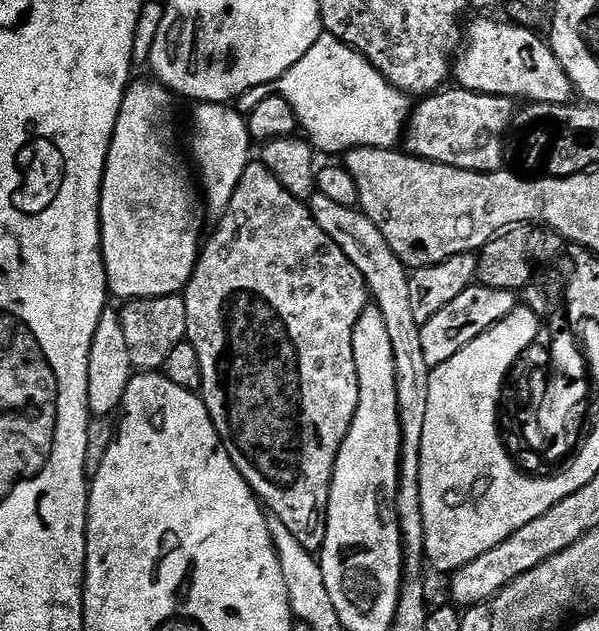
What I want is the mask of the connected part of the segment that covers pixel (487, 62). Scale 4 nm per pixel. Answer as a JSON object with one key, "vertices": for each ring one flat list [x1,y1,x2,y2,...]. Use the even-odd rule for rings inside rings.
{"vertices":[[477,16,473,23,466,25,463,30,463,45,459,50,459,57,452,63,451,74,456,85,462,90,474,90,480,94,503,96,514,100,524,100,532,104,564,104,574,101,575,91,571,80,563,72,559,60,555,56,553,47,544,37,537,35,536,29,519,26,515,22,498,20,493,16]]}

